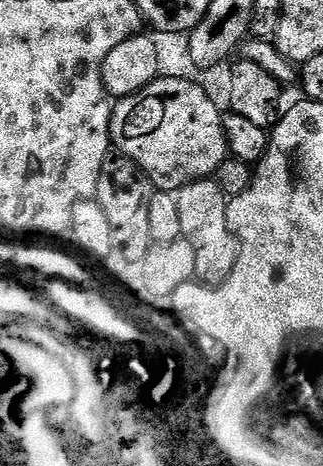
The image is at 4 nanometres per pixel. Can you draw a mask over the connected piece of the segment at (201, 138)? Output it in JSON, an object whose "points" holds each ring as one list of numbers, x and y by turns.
{"points":[[158,76,135,97,120,98,113,106,113,122,109,131,112,148,120,156,135,162,160,192,176,194,184,185,212,178,229,157,229,148,221,122,223,113,217,110,216,103,195,82,165,76]]}

